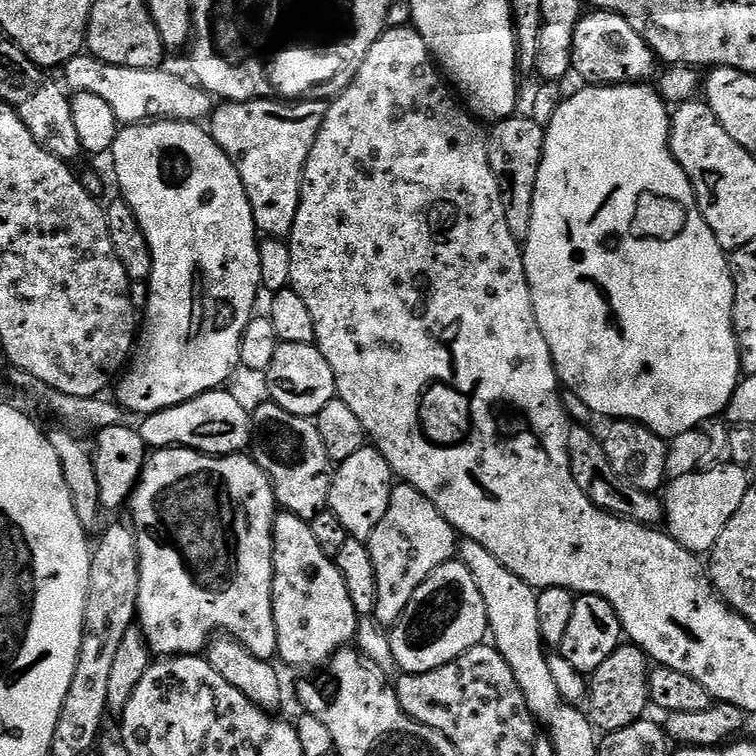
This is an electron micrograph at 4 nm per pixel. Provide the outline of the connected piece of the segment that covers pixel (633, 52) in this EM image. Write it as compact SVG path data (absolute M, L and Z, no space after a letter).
M592 10L589 13L589 16L588 13L581 15L574 32L572 67L575 75L580 75L588 86L643 84L651 81L651 76L657 75L658 57L642 34L638 34L638 30L634 30L626 18L613 12Z

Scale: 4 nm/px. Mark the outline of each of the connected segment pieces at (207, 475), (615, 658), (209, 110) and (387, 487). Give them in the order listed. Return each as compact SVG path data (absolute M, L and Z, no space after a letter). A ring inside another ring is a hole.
M162 448L153 451L149 455L147 464L144 465L144 473L132 492L131 508L130 524L136 534L136 545L140 555L136 614L138 626L144 635L144 642L153 657L195 656L207 649L214 634L227 634L233 640L237 640L246 650L250 650L250 654L271 661L277 655L276 647L278 646L278 634L274 626L274 610L272 609L272 531L278 505L270 478L257 466L251 455L207 456L205 452L196 452L192 448Z
M633 644L621 646L606 658L589 679L588 708L586 714L597 731L610 733L624 729L641 719L649 709L648 674L650 662L643 651Z
M81 54L63 65L63 83L73 93L98 94L114 110L121 125L142 124L153 120L190 120L204 122L214 111L214 100L199 84L183 80L158 68L123 68L102 62L91 54ZM72 87L72 88L71 88ZM213 103L213 104L212 104Z
M366 446L358 450L358 454L335 465L328 508L338 514L338 519L342 521L342 526L346 526L351 539L367 542L370 534L374 534L374 526L378 526L378 522L386 518L386 506L390 506L393 487L392 467L386 462L386 458L382 458L380 451Z

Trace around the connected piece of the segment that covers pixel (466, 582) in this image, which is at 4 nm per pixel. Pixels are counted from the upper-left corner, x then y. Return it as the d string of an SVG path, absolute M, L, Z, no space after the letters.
M459 562L443 564L418 586L414 598L410 598L410 606L402 614L402 618L397 622L395 628L391 629L390 639L392 641L392 653L396 659L396 668L401 673L409 676L417 676L430 670L438 670L450 662L454 662L466 650L474 646L485 643L488 631L488 615L486 614L486 602L482 602L482 594L478 591L478 586L474 578L470 575L470 570Z

